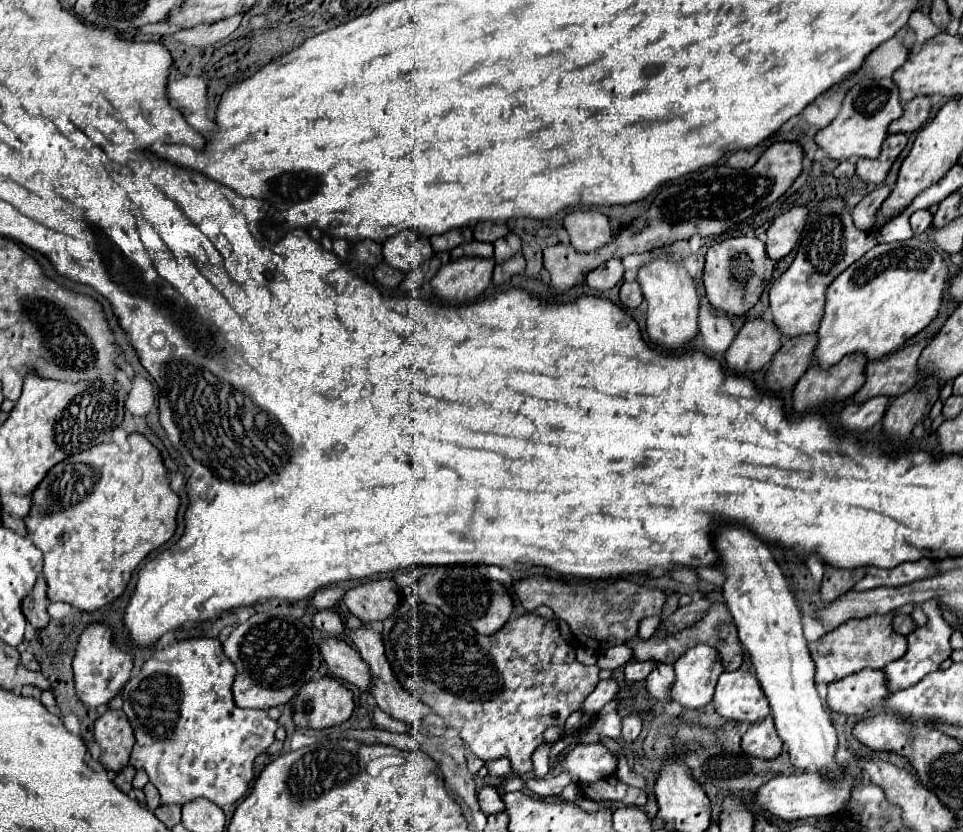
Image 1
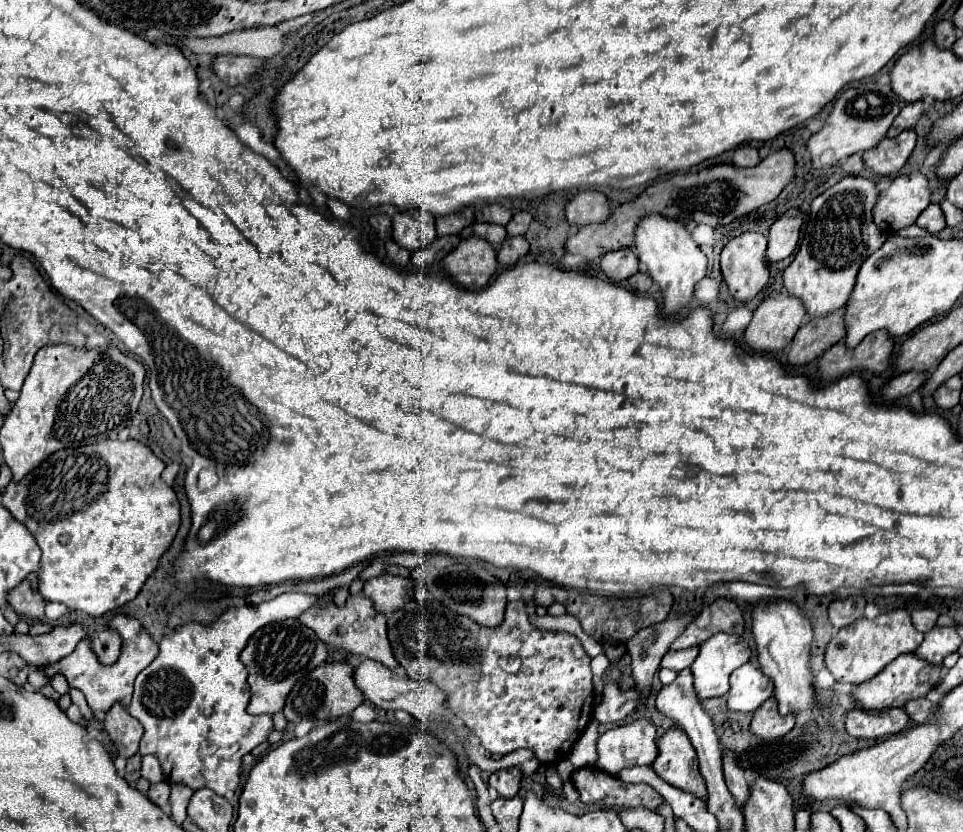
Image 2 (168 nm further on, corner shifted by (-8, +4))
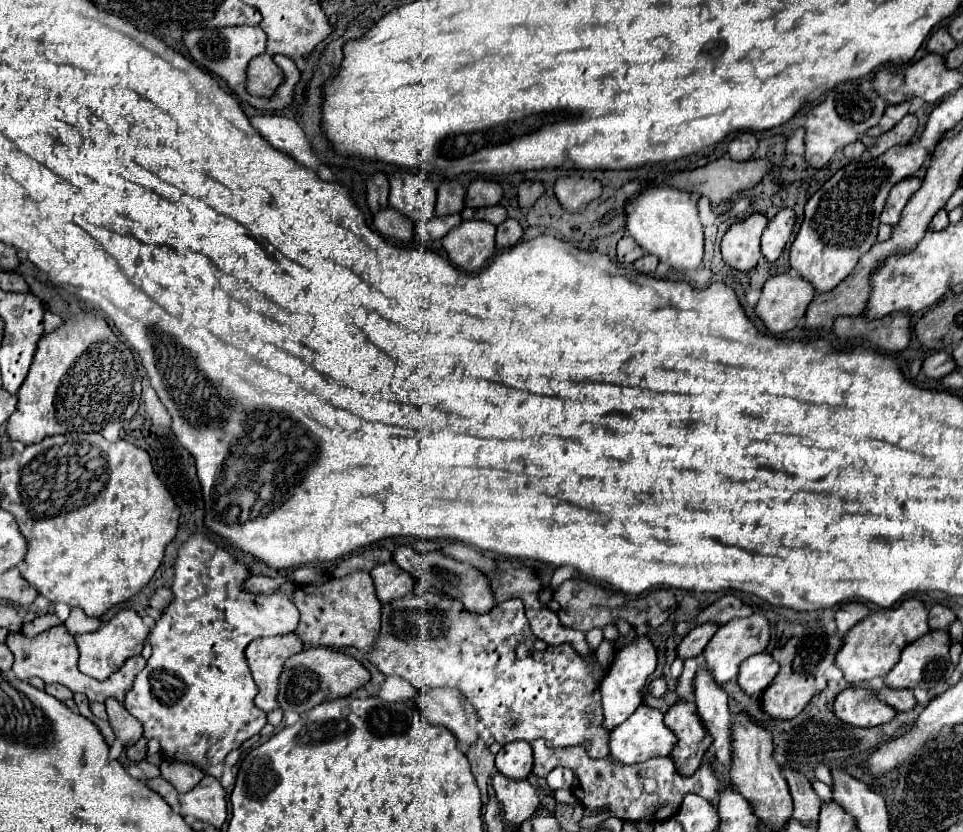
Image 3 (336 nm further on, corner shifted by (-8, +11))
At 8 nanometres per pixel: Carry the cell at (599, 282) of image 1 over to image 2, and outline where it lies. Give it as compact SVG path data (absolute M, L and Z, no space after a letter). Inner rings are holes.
M630 247L610 251L602 257L600 267L612 281L622 281L638 271L638 257Z

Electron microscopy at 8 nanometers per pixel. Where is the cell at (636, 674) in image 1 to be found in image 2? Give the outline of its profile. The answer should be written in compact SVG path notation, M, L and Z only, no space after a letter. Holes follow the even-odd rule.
M688 647L688 649L682 649L682 651L668 651L662 657L660 667L666 667L666 669L680 673L682 669L688 669L694 663L694 659L698 657L698 651L700 651L700 647Z

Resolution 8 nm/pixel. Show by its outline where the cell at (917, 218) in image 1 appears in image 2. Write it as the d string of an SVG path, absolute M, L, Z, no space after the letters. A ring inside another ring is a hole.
M932 203L928 209L924 209L924 211L922 211L922 215L918 217L916 225L918 225L918 227L922 227L922 229L926 229L926 231L928 231L928 233L932 233L932 235L940 233L940 231L946 227L944 213L942 213L940 205L934 205L934 203Z

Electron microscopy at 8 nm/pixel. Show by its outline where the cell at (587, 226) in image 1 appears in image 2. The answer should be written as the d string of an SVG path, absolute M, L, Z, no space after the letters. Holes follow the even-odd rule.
M578 191L568 203L566 203L566 219L570 225L590 225L600 223L610 215L608 199L600 191Z

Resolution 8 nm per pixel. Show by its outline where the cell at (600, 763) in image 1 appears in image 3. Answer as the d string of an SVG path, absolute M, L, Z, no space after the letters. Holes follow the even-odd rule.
M640 704L628 720L624 720L620 726L616 726L610 732L610 740L608 740L610 756L622 764L636 764L636 762L646 762L656 756L668 756L676 742L676 736L664 726L662 718L664 716L660 710Z

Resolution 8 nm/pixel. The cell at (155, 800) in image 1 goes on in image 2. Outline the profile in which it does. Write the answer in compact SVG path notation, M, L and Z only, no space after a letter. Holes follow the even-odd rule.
M166 781L156 783L156 785L150 785L148 799L150 799L152 803L156 803L158 807L168 809L168 797L170 797L170 785L168 785Z

